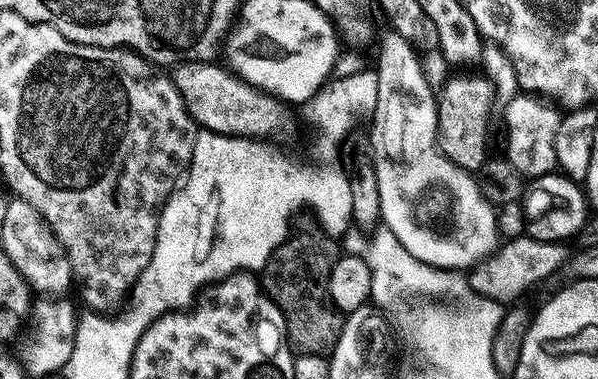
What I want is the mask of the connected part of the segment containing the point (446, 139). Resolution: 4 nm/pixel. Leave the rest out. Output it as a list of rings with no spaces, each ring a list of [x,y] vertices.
[[[460,71],[444,86],[439,86],[436,110],[440,149],[458,167],[478,171],[490,156],[488,128],[492,125],[492,108],[498,105],[494,87],[480,71]]]

